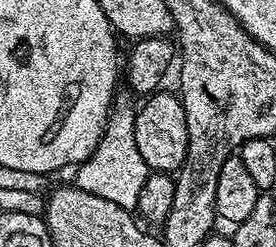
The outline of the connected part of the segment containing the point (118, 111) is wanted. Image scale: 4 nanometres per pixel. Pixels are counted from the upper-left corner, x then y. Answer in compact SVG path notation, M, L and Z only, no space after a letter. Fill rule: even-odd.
M130 88L117 90L111 103L110 116L98 142L96 151L79 164L73 179L75 186L85 192L94 193L106 201L115 201L116 205L128 212L133 212L139 203L140 192L150 174L149 167L136 148L135 117L138 99Z

